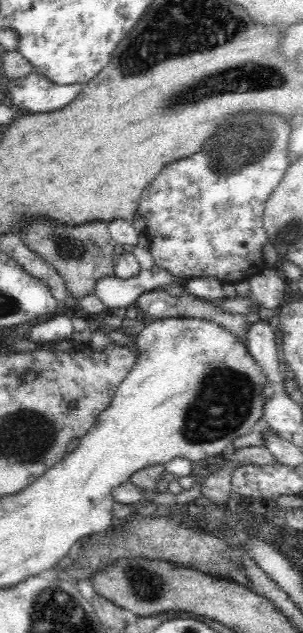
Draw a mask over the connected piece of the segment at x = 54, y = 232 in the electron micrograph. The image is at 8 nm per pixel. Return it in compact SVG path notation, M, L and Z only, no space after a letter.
M39 217L35 223L23 223L25 231L18 232L31 251L53 265L64 279L68 293L74 298L93 293L95 283L103 277L115 275L113 252L116 241L109 234L108 222L91 221L81 225L61 225L52 219Z

